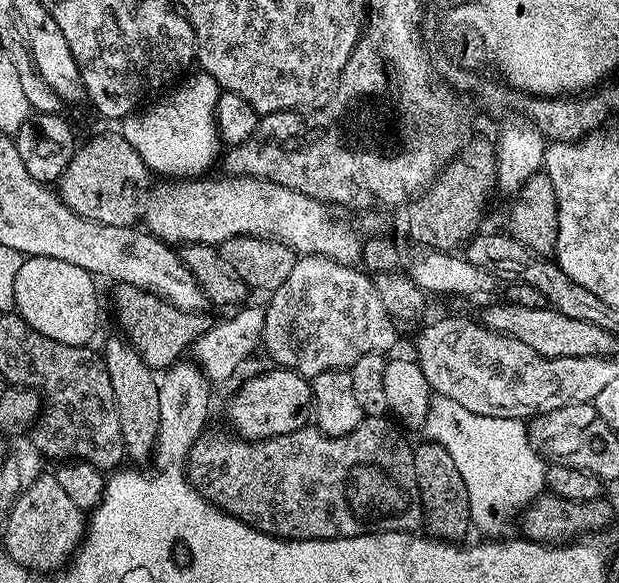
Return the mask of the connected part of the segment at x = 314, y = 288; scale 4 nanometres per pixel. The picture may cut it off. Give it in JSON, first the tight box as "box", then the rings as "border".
{"box":[261,255,398,379],"border":[[[302,255],[292,267],[292,275],[280,283],[269,294],[266,306],[266,323],[262,332],[261,344],[266,345],[275,366],[294,369],[301,377],[313,379],[329,369],[349,370],[360,359],[360,355],[369,353],[389,354],[398,333],[394,330],[395,322],[378,298],[378,291],[373,280],[365,277],[361,268],[353,265],[341,265],[330,257]]]}

